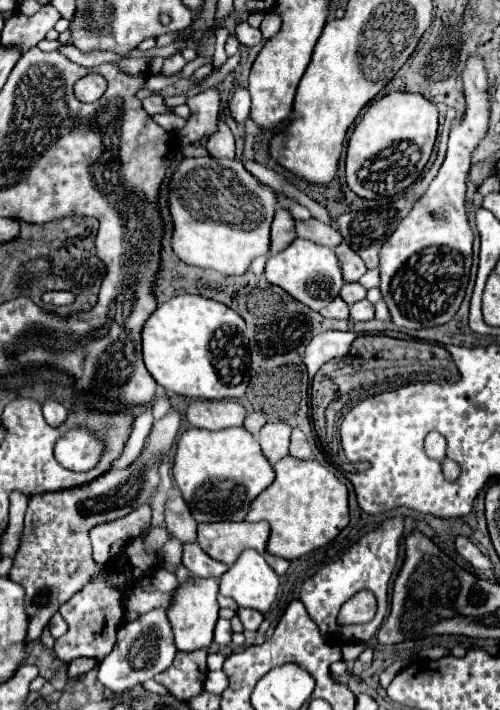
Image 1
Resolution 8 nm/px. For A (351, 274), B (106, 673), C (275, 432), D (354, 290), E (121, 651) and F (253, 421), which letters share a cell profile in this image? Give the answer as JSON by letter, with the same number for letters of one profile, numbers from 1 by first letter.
{"A":1,"B":2,"C":3,"D":4,"E":2,"F":5}

